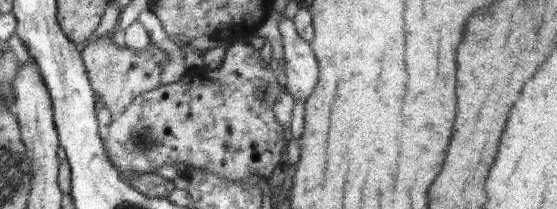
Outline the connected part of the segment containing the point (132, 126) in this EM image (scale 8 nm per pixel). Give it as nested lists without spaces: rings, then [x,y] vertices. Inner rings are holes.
[[[233,42],[232,45],[226,47],[222,65],[220,65],[216,71],[206,71],[204,75],[194,73],[194,77],[184,75],[177,83],[161,84],[158,89],[147,91],[136,97],[136,99],[133,99],[127,109],[123,113],[115,116],[108,128],[102,130],[102,145],[104,145],[106,153],[108,153],[110,163],[116,167],[117,174],[124,175],[125,177],[132,177],[133,171],[136,171],[138,174],[155,173],[156,169],[160,169],[163,165],[172,163],[183,169],[192,166],[196,170],[203,169],[204,171],[210,171],[210,173],[224,177],[224,179],[228,179],[228,181],[246,183],[249,177],[253,175],[258,175],[267,180],[274,179],[276,169],[278,169],[280,165],[285,165],[284,156],[288,143],[287,131],[280,127],[280,123],[278,123],[276,117],[274,117],[274,103],[276,103],[278,95],[280,95],[283,90],[283,87],[280,86],[276,80],[276,73],[272,71],[270,65],[262,59],[259,49],[254,49],[252,45],[246,42]]]

